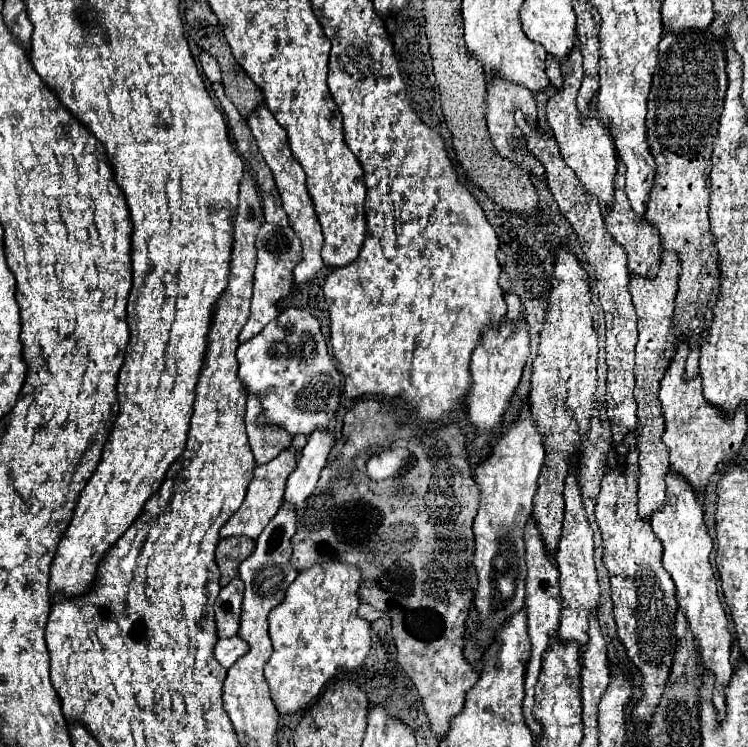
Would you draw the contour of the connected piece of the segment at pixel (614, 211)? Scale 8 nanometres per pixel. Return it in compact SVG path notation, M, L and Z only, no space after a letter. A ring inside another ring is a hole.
M618 163L616 165L616 181L614 181L614 201L612 201L612 207L604 209L604 223L606 223L608 233L614 237L614 241L626 249L628 269L642 277L652 277L660 265L662 245L658 239L658 231L654 231L654 227L650 227L650 223L646 223L644 217L638 219L638 215L634 215L630 201L626 199L626 193L624 193L624 171L626 171L626 167L622 167L622 163Z

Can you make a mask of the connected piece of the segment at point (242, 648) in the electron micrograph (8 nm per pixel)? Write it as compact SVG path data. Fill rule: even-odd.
M228 637L228 639L218 639L214 647L214 657L224 669L230 669L242 655L248 653L248 643L242 637Z

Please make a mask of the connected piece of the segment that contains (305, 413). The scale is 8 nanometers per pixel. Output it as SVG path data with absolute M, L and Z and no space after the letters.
M300 307L282 311L256 337L240 343L236 357L240 363L238 377L246 391L262 401L268 423L280 425L292 435L310 435L316 429L328 427L328 413L338 409L340 373L314 315Z

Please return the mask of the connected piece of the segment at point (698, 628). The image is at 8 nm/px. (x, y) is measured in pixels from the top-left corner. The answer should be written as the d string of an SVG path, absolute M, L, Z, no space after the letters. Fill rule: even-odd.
M670 471L666 475L666 505L650 517L652 529L656 537L664 545L664 569L670 573L676 585L676 597L678 597L678 609L686 615L688 625L698 641L698 653L700 663L708 667L716 677L716 689L714 689L714 707L720 713L720 719L726 711L724 703L724 689L730 683L732 677L732 663L730 663L730 633L726 629L726 613L722 609L722 603L718 599L718 585L714 579L714 571L710 565L710 551L712 551L712 539L708 535L708 529L702 519L702 505L698 501L698 495L694 489L690 489L688 483L684 483L682 475Z

